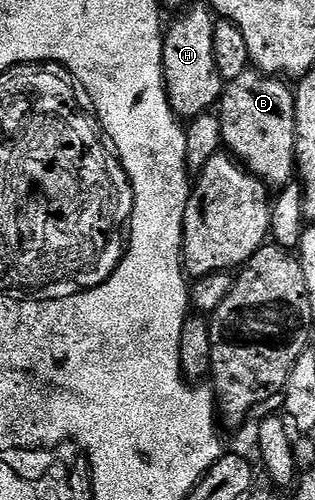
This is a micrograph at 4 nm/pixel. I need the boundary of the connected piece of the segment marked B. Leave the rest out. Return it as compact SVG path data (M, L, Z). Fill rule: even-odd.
M248 70L224 87L217 105L223 148L256 180L278 190L296 179L295 93L286 79Z

